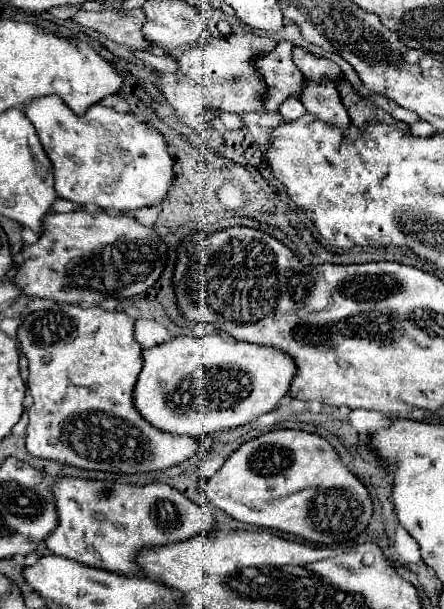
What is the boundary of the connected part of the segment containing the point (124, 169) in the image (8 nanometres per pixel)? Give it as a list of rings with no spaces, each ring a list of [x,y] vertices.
[[[48,95],[28,103],[26,117],[36,127],[42,147],[54,165],[56,193],[62,199],[104,211],[134,211],[158,205],[174,185],[174,157],[168,153],[166,139],[156,129],[138,121],[132,113],[118,113],[104,105],[92,105],[86,115],[78,117],[60,101],[60,97]]]

